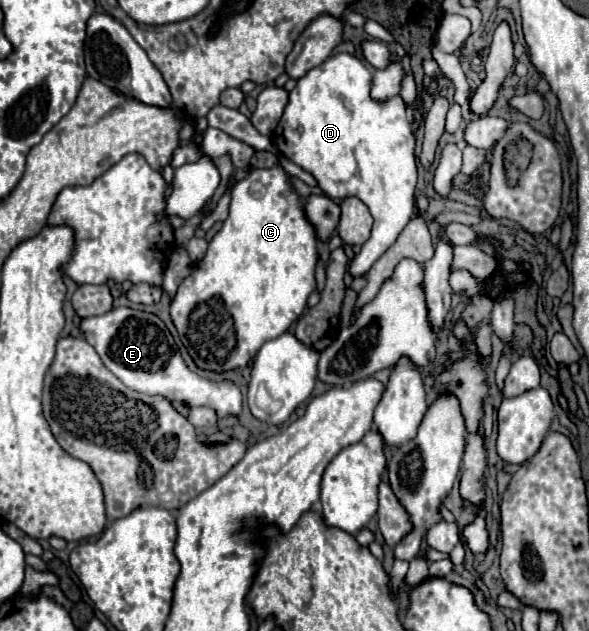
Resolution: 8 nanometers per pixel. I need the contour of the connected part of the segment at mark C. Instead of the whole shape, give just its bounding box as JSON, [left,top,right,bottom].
[170,168,316,374]

